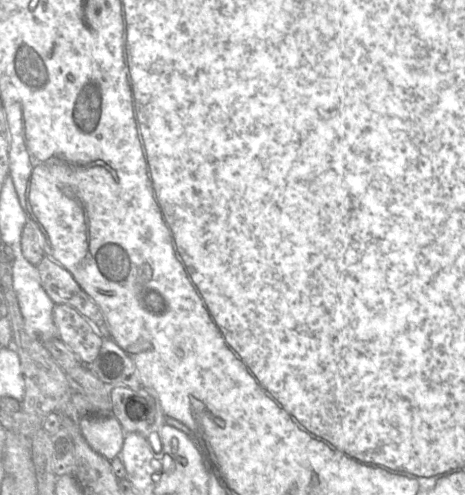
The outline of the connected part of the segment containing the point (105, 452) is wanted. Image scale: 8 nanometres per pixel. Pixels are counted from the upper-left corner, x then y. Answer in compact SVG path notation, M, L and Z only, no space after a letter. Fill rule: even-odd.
M84 416L80 418L81 433L97 453L112 460L122 450L125 432L115 416Z

